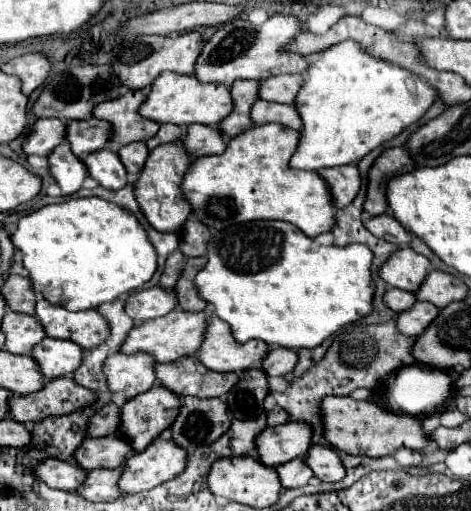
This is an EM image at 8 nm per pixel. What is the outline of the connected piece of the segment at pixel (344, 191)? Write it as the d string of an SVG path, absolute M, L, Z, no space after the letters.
M346 164L342 168L322 168L318 170L318 174L328 182L336 208L344 208L346 204L350 204L362 186L356 164Z

